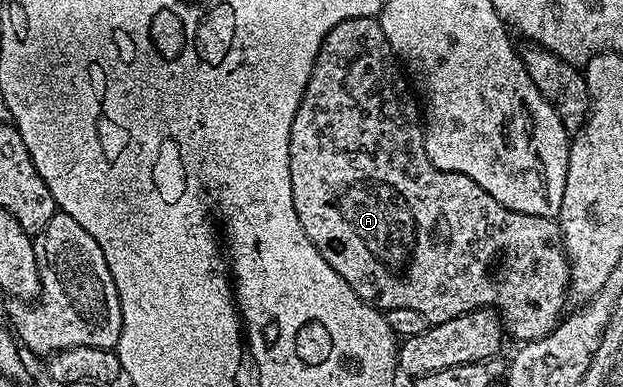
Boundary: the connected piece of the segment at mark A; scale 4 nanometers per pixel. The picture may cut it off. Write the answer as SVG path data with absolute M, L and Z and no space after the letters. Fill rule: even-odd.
M372 16L351 18L339 22L327 34L313 63L311 78L299 102L299 110L291 122L289 157L291 158L291 194L295 202L295 214L299 214L299 222L311 238L313 245L319 250L319 254L327 258L327 262L348 282L351 290L355 290L359 299L382 310L408 306L418 314L423 314L423 318L429 324L451 322L451 318L459 318L459 314L474 312L477 308L492 308L499 310L504 331L508 335L510 332L517 342L543 338L551 329L556 328L562 319L566 311L564 310L565 296L567 297L569 292L569 260L565 257L565 248L561 244L560 223L548 216L523 214L511 210L495 202L495 198L491 198L491 194L487 194L483 186L471 182L471 178L458 172L439 170L429 161L425 149L423 116L419 111L418 101L403 75L402 65L393 55L391 46L387 42L387 34L383 34L380 19Z

